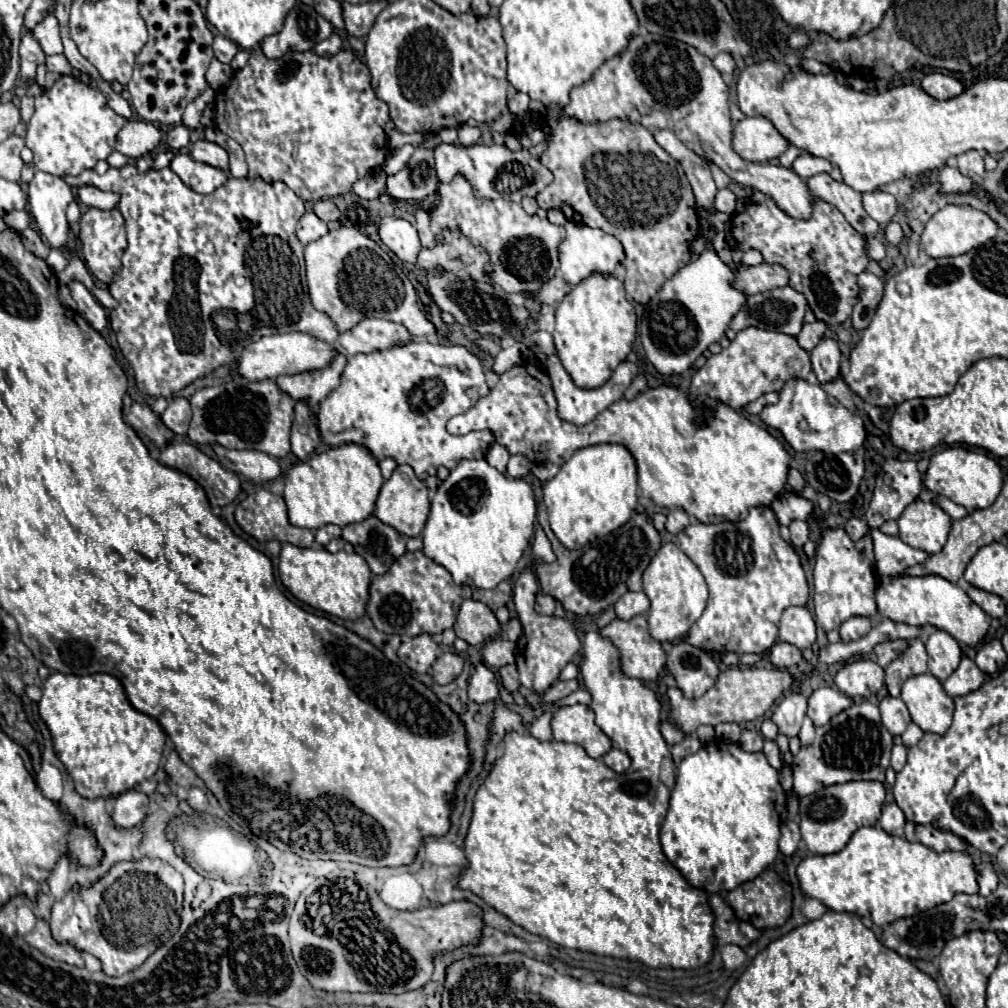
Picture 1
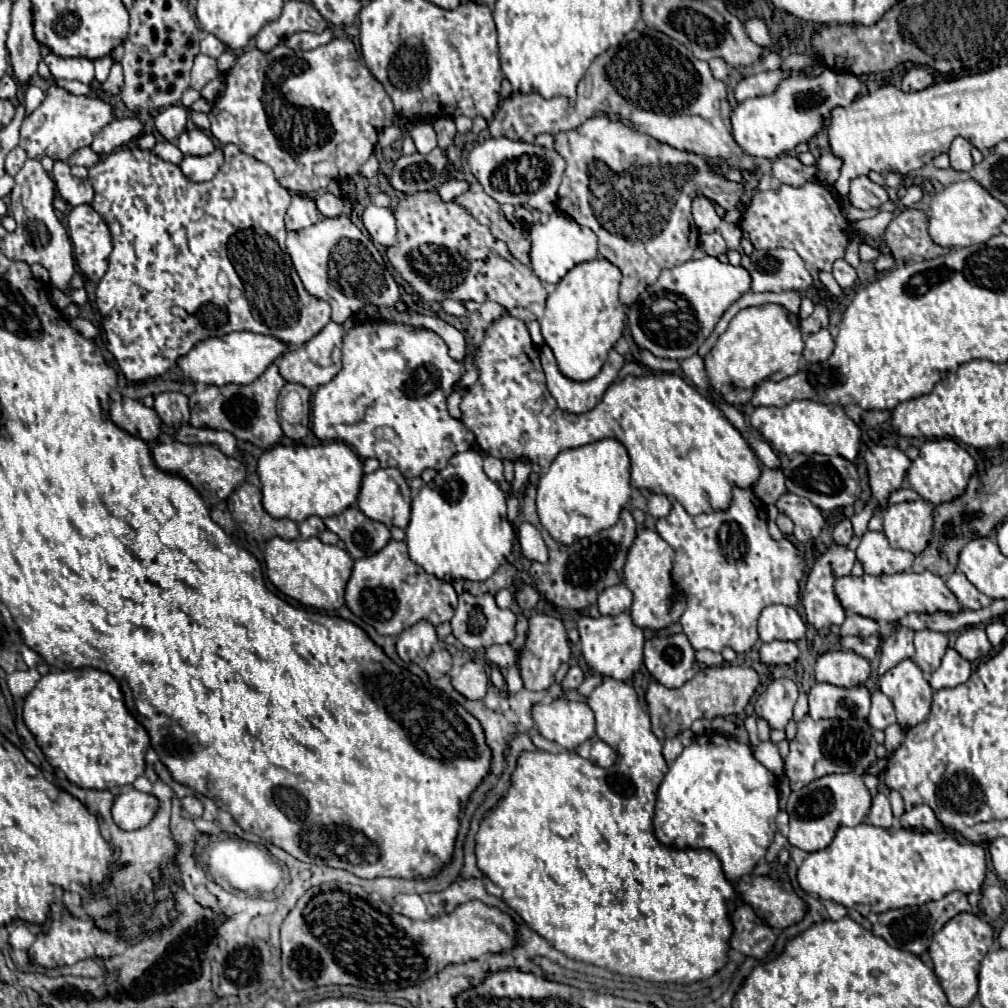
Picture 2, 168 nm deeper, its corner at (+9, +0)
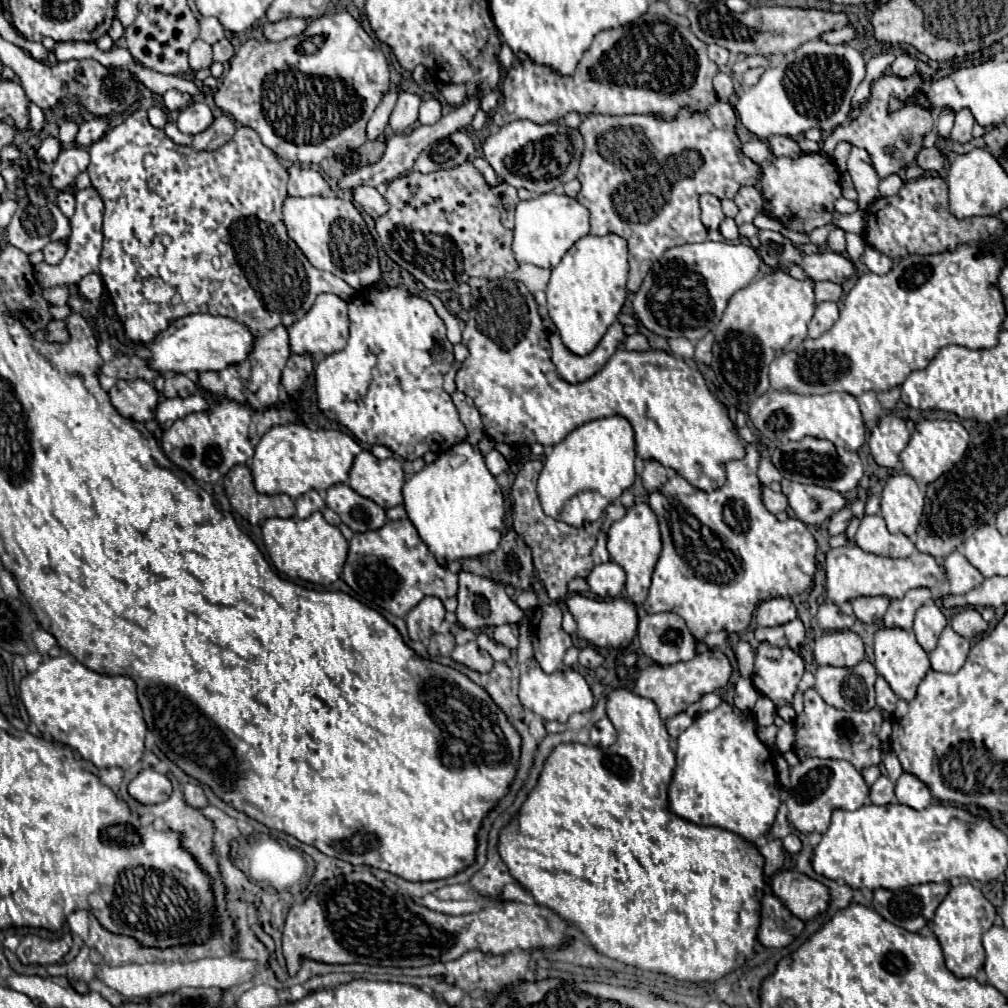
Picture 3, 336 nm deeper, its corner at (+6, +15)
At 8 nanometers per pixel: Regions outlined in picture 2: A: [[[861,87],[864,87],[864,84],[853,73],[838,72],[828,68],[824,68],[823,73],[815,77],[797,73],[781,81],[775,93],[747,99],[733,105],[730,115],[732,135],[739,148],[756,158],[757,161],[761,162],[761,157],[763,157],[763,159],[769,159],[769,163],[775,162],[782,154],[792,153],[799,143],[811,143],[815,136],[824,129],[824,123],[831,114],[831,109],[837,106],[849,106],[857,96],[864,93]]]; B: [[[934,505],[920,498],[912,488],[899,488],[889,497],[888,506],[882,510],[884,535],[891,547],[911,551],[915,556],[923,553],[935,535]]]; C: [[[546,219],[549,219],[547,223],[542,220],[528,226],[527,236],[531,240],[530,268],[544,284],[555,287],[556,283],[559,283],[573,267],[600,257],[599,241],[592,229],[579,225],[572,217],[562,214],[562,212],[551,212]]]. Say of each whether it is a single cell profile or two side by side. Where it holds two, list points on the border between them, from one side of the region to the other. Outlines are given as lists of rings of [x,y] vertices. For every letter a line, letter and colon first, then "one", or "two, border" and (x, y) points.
A: one
B: two, border (919, 498), (903, 502), (888, 505)
C: one

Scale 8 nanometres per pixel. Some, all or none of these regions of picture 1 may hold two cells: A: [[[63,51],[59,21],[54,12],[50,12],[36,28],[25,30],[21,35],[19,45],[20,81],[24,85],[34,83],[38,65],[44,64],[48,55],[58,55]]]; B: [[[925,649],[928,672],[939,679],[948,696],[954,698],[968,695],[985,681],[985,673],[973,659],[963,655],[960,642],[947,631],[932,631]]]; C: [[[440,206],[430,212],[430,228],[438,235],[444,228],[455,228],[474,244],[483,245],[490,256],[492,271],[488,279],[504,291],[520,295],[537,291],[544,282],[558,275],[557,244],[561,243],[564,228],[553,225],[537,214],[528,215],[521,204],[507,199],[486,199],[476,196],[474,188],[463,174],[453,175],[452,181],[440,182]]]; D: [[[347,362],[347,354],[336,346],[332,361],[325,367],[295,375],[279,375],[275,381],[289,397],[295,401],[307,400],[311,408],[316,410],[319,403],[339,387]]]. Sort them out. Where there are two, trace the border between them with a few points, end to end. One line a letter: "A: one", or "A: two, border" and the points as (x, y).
A: two, border (32, 30), (35, 39), (47, 55)
B: two, border (963, 655), (955, 669), (941, 682)
C: one
D: one

